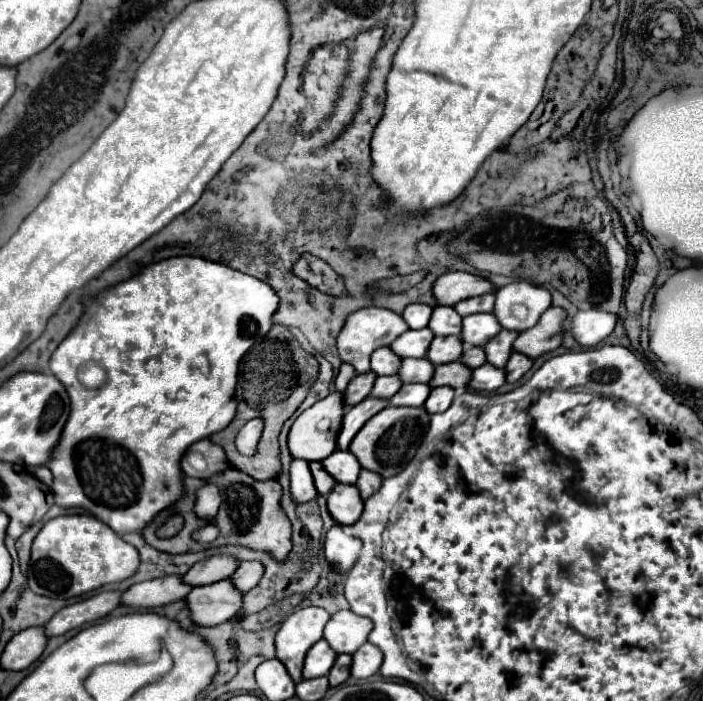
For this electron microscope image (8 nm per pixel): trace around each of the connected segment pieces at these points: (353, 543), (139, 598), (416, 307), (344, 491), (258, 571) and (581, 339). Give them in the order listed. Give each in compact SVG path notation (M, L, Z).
M334 525L326 533L324 555L326 555L326 561L330 563L330 567L334 567L334 571L348 573L352 569L352 565L358 561L360 547L362 547L360 541L350 537L350 535L346 535L344 527Z
M168 575L144 583L136 583L130 589L126 589L120 597L120 603L126 607L160 607L160 605L170 605L174 601L180 601L188 595L190 587L182 583L182 577L178 575Z
M424 303L408 305L402 313L402 317L404 317L404 321L408 323L410 329L424 329L430 321L430 315L432 315L432 307L424 305Z
M336 483L328 495L328 511L332 519L340 525L352 525L360 519L364 509L364 501L360 501L360 493L354 485Z
M244 561L244 563L238 565L236 573L232 573L230 581L236 583L236 589L240 589L240 593L246 593L248 589L256 587L256 583L262 577L262 573L264 573L262 563L258 563L258 561Z
M598 309L578 311L572 319L570 333L582 347L594 347L612 333L614 325L616 325L616 315Z

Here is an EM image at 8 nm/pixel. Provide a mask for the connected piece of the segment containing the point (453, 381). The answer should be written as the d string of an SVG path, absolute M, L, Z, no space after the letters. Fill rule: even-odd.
M460 361L446 363L446 365L438 365L434 369L432 381L428 385L430 387L442 387L442 385L446 385L446 387L452 387L456 391L462 391L468 385L470 375L472 375L472 369L468 369Z

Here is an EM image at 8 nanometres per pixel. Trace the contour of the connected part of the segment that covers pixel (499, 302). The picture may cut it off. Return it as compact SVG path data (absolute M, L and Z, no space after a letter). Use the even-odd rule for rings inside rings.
M516 281L496 291L494 315L502 329L522 333L534 327L540 315L550 307L552 297L546 287Z

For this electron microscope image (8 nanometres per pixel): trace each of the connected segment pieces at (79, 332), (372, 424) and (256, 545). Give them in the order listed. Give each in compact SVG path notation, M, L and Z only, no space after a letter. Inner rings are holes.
M188 255L168 257L158 263L152 263L152 265L144 267L138 275L112 285L110 289L98 293L96 297L84 297L84 317L80 317L76 327L58 345L58 349L54 351L54 355L50 359L50 373L54 373L58 377L58 381L66 387L66 391L70 395L70 415L64 425L64 433L60 435L60 441L54 447L50 461L46 461L46 467L52 473L64 473L64 481L60 481L56 475L56 479L52 483L54 503L60 507L82 507L82 509L90 511L94 517L98 517L100 521L104 521L106 525L110 525L116 533L130 533L130 531L144 529L154 519L154 515L158 515L162 509L166 509L168 505L178 501L182 497L180 457L192 443L206 439L220 429L226 429L230 425L230 421L234 419L234 415L236 415L234 389L236 389L236 381L238 381L240 359L254 345L258 329L270 331L272 315L278 309L278 301L280 299L274 293L274 289L270 289L266 283L258 281L256 277L234 271L234 269L226 267L224 263L208 261L202 257L188 257ZM90 359L98 361L106 369L108 379L104 383L104 387L100 387L100 389L84 389L76 379L78 367Z
M388 405L380 413L376 413L352 439L352 445L348 451L352 451L354 457L358 457L360 467L368 469L372 473L380 473L382 479L398 475L398 469L402 469L420 447L424 435L428 433L430 415L422 407L392 407Z
M232 467L216 473L210 481L220 489L224 499L220 513L214 519L214 523L220 529L222 543L244 545L248 549L264 551L272 555L276 561L284 561L292 549L292 543L290 543L292 525L284 515L284 511L280 509L280 495L282 495L280 483L276 479L256 481L246 473L238 473Z

